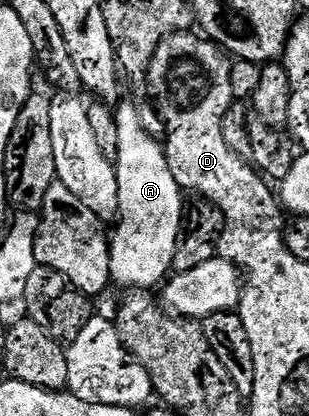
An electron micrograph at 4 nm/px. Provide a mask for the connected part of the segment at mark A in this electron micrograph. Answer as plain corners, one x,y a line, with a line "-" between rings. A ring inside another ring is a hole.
122,103
114,112
118,134
114,164
119,186
119,218
110,236
111,278
123,289
155,289
172,274
175,265
177,237
185,218
185,195
169,169
164,144
143,128
143,119
133,104

